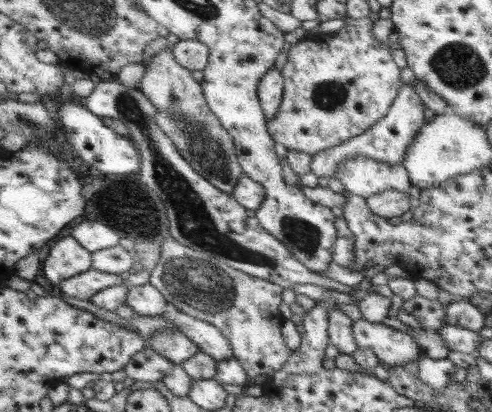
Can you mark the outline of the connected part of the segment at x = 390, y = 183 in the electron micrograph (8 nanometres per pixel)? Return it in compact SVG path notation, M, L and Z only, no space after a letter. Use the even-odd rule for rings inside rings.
M356 156L348 158L345 162L340 162L335 178L342 182L347 192L364 196L366 199L389 189L411 194L411 175L403 163L394 165L370 156Z

